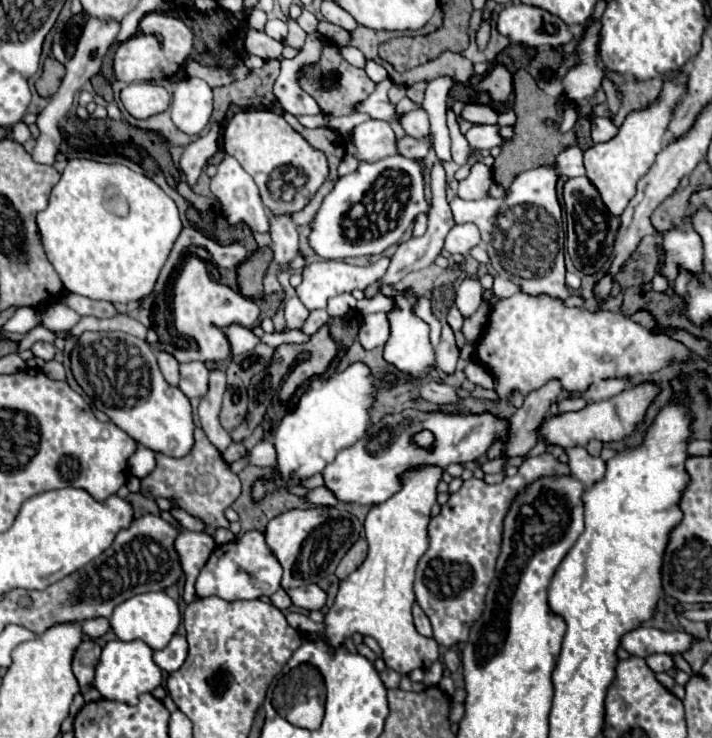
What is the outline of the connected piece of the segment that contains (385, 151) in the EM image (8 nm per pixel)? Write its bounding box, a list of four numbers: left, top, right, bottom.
[347,119,395,161]

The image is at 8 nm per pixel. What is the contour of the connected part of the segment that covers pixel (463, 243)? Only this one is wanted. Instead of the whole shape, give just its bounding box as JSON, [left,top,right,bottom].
[445,223,481,255]

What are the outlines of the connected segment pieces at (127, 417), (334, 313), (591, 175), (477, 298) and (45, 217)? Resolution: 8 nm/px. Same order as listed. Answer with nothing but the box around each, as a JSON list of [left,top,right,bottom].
[[69,331,195,457],[327,293,355,317],[585,75,687,217],[455,279,483,319],[37,159,181,303]]

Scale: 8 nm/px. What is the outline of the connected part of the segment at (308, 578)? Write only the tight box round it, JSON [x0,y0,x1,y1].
[265,507,363,587]

